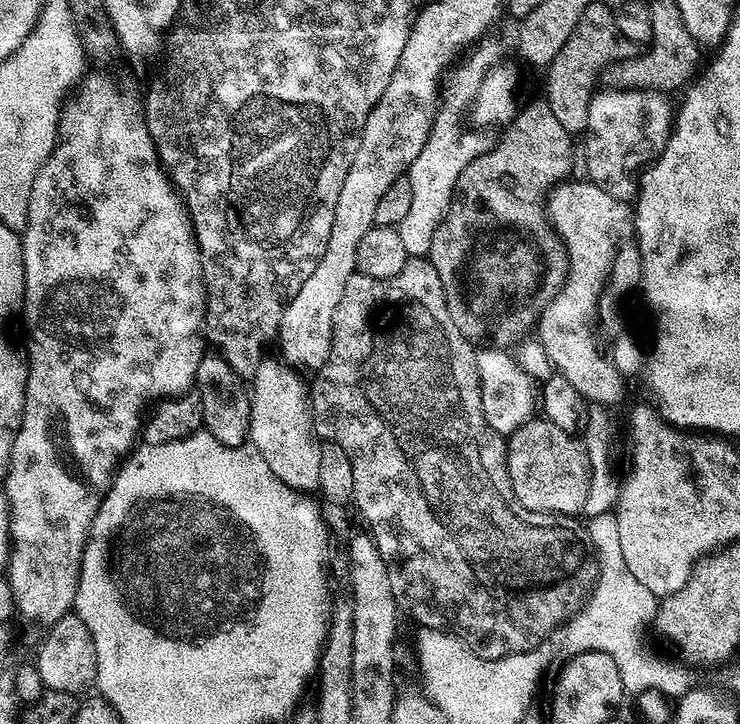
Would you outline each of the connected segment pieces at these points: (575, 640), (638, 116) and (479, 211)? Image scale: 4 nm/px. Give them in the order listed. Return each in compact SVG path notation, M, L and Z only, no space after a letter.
M608 510L596 515L586 524L586 538L594 560L596 556L598 562L598 578L588 602L586 600L574 615L548 636L548 648L552 648L556 659L586 652L609 654L614 658L614 666L618 666L624 691L628 694L654 688L665 697L677 700L696 688L712 689L713 667L667 663L642 650L640 635L657 615L658 598L631 573L623 557L615 513Z
M642 88L597 91L590 102L590 118L583 133L584 164L588 167L587 179L597 184L606 194L625 202L635 201L638 195L638 177L652 161L657 160L663 152L668 137L674 127L674 108L668 105L667 95Z
M540 102L540 104L528 104L519 109L517 111L516 116L507 124L507 126L503 129L504 132L500 136L500 141L497 142L496 145L493 146L489 152L484 152L481 154L473 155L472 161L466 166L466 170L462 170L462 174L458 174L458 182L454 186L454 190L452 191L452 201L448 203L448 213L444 216L444 221L440 223L438 226L438 230L434 234L434 238L432 239L432 245L430 246L430 250L428 251L427 259L431 260L432 265L434 266L434 270L438 270L438 278L442 278L442 290L446 294L446 306L450 310L450 318L454 318L454 326L458 326L458 330L462 330L462 334L473 346L487 346L489 348L499 348L501 350L511 349L511 344L516 344L520 339L523 338L524 335L527 334L528 331L535 329L540 322L540 315L547 310L548 303L561 291L564 289L564 284L568 281L568 251L566 250L566 246L564 245L564 239L560 237L559 233L556 232L553 227L552 221L548 217L548 209L546 207L546 201L548 200L550 193L557 185L565 183L573 175L572 172L572 140L574 140L573 133L567 132L566 130L562 130L561 124L558 122L558 118L554 118L554 110L550 110L550 106L547 102Z

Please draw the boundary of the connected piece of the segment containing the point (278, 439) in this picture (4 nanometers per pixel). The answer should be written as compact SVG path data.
M265 358L258 366L255 376L250 380L252 413L250 414L251 447L274 470L282 482L305 494L315 493L318 489L318 458L320 444L316 429L312 426L312 405L310 388L296 372L291 363L283 359Z

